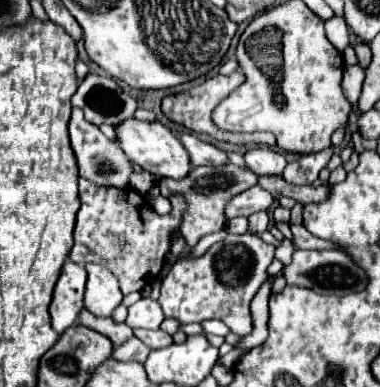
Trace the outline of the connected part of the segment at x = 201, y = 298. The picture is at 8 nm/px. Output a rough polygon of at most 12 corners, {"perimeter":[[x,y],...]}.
{"perimeter":[[228,235],[176,261],[160,307],[186,323],[254,329],[274,245]]}

